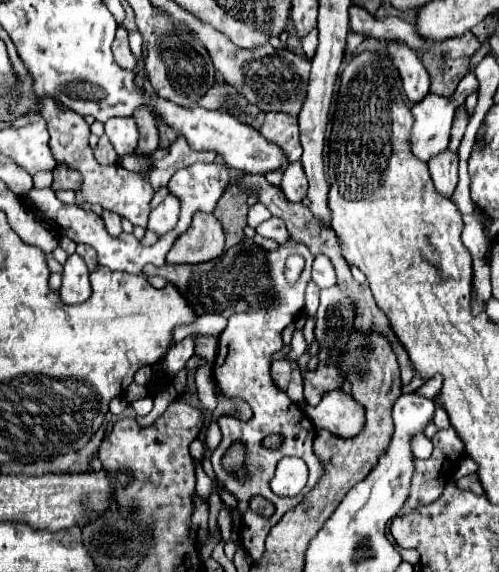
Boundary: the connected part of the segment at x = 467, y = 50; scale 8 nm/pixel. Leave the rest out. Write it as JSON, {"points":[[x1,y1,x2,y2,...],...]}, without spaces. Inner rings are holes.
{"points":[[468,31,462,37,434,43,428,51,424,51,422,63,430,73,430,89,452,97,460,79,470,73,472,57,480,47,482,43]]}

